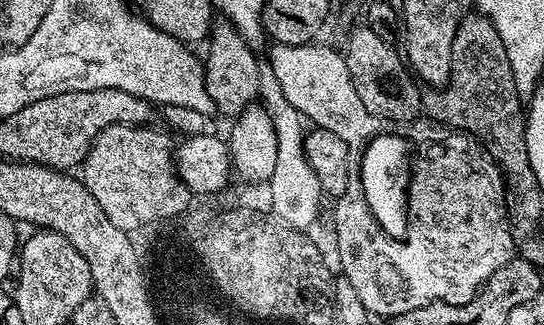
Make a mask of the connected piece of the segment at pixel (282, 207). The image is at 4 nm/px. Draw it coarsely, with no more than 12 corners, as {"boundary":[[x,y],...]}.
{"boundary":[[273,76],[260,98],[274,119],[273,217],[309,231],[324,195],[304,152],[304,118]]}

